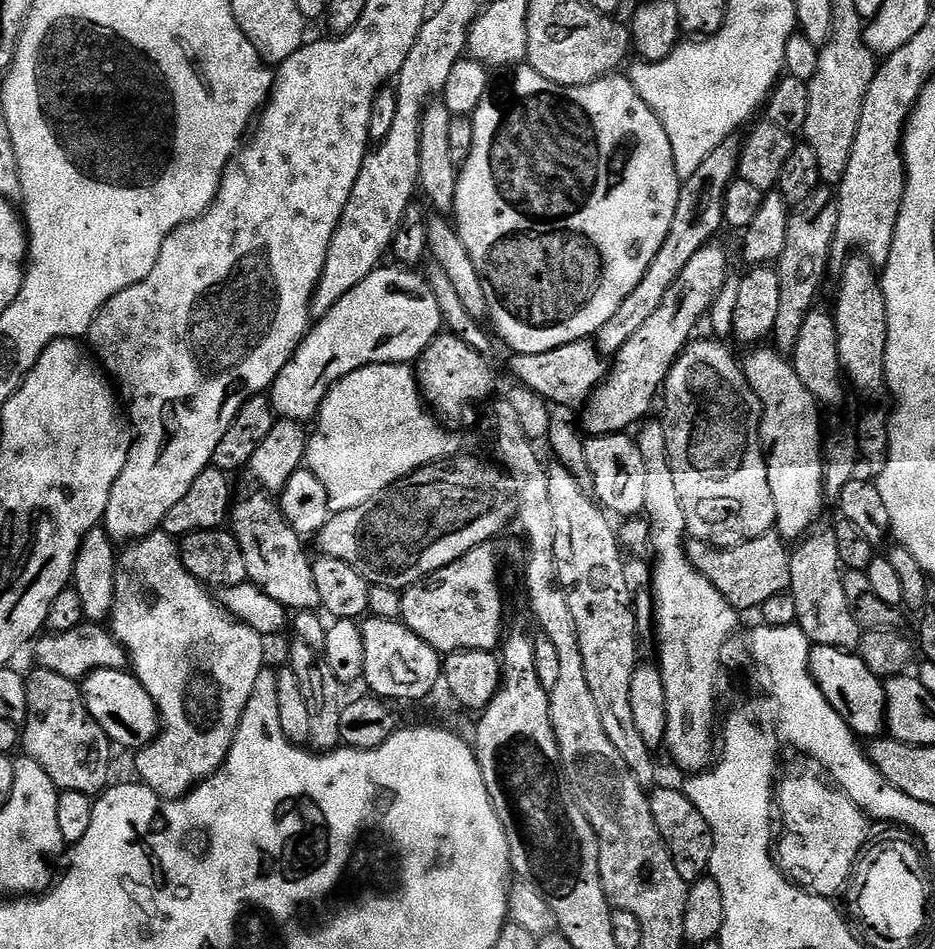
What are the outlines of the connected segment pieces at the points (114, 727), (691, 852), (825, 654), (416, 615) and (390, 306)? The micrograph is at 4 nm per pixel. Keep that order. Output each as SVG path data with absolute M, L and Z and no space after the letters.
M107 668L106 670L94 670L85 676L82 681L82 691L86 710L102 726L102 730L112 741L113 745L131 750L139 750L146 747L154 739L160 723L160 715L154 706L154 700L138 682L138 678L131 671L124 668Z
M656 786L651 789L648 797L650 814L654 818L654 826L658 834L664 840L668 853L672 855L674 870L682 874L686 883L692 884L695 880L703 880L710 872L710 858L712 857L712 828L698 814L698 808L694 802L679 787L660 788Z
M815 645L810 654L808 669L818 690L822 690L826 702L830 702L830 706L838 710L842 722L846 722L846 726L850 726L857 737L876 738L885 731L888 710L884 693L885 681L872 673L870 666L866 666L859 654L834 646Z
M491 543L480 544L450 566L411 584L402 592L402 622L435 652L490 652L502 643L500 619L504 604L496 589L496 552Z
M408 266L388 267L378 267L366 278L362 278L362 282L358 282L350 294L345 294L343 298L338 298L338 302L334 302L334 310L319 317L309 327L300 347L272 383L270 399L277 417L297 422L311 421L324 405L328 391L343 376L349 376L354 370L371 364L411 365L420 359L426 346L430 346L430 342L441 335L444 328L442 310L438 310L438 298L434 298L434 290L430 290L427 279Z

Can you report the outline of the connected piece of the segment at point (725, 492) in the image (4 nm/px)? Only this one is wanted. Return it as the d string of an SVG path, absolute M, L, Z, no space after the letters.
M716 338L693 339L676 359L676 365L668 372L662 389L662 423L666 430L670 470L674 474L678 498L682 501L682 514L686 514L688 536L711 544L713 548L733 548L776 527L768 461L760 442L760 402L756 391L744 377L741 361L735 360L724 344L727 343Z

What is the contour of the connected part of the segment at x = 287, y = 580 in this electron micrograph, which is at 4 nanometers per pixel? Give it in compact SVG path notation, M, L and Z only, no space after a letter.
M256 490L253 496L248 496L245 500L237 499L230 513L230 531L238 546L242 546L242 559L246 562L246 574L251 583L257 584L267 596L274 598L274 602L287 608L289 613L315 612L320 608L318 585L314 583L312 569L313 557L308 556L304 549L305 541L290 526L290 522L286 522L279 503L271 495Z

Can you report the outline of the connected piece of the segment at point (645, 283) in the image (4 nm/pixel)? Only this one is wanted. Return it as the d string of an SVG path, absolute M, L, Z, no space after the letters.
M736 138L722 142L722 146L718 146L718 150L714 150L714 154L710 154L706 162L702 162L702 166L698 166L698 170L690 174L690 178L683 180L678 194L678 210L674 210L674 222L670 224L670 234L666 236L662 250L658 250L654 262L650 262L646 274L642 276L642 282L638 282L638 286L630 290L630 298L626 298L626 302L618 306L618 311L611 316L610 322L606 322L606 326L602 326L602 330L594 337L594 343L601 353L615 354L622 346L626 346L630 337L658 311L658 306L662 306L666 290L674 286L678 274L682 274L682 269L689 264L690 258L694 258L698 250L717 239L716 231L725 227L724 196L740 170L741 147L741 141Z

